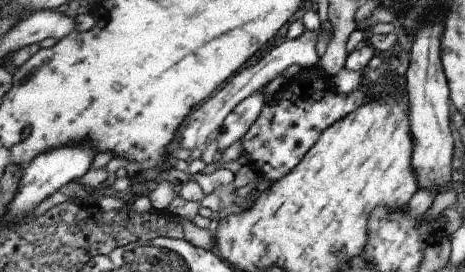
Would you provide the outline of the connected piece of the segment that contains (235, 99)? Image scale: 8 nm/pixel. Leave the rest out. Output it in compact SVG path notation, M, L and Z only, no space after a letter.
M305 30L300 37L294 40L286 40L280 46L271 49L254 67L243 69L239 76L234 76L231 84L227 84L223 88L223 92L218 92L211 100L206 101L200 108L195 108L191 112L191 120L183 125L183 132L180 132L178 146L187 148L187 150L193 151L194 155L197 155L199 151L204 149L205 144L213 138L213 134L224 126L226 118L229 118L229 115L244 100L259 93L259 90L263 90L267 84L271 84L277 76L281 76L283 72L295 64L304 68L314 68L320 65L322 59L319 57L317 44L319 44L319 33Z

